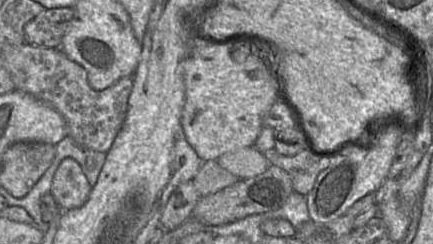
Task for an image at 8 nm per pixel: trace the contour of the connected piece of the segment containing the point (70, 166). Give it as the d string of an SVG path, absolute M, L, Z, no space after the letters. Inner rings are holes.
M65 158L53 176L50 194L63 211L69 211L84 205L91 189L80 165L72 158Z

